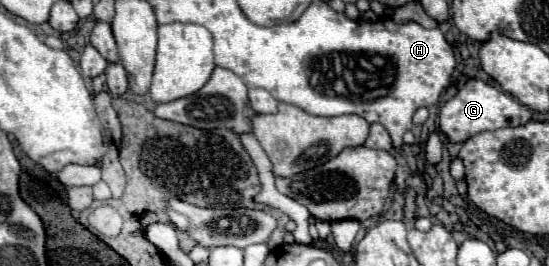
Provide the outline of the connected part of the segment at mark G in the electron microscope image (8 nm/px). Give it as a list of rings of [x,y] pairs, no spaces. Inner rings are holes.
[[[471,79],[465,83],[463,89],[457,91],[457,95],[453,95],[439,113],[439,129],[447,135],[447,139],[451,143],[463,143],[469,137],[483,133],[483,131],[493,131],[493,129],[501,129],[501,127],[517,127],[517,125],[525,125],[529,123],[533,117],[531,109],[521,105],[513,95],[505,93],[499,87],[493,87],[481,79]]]

